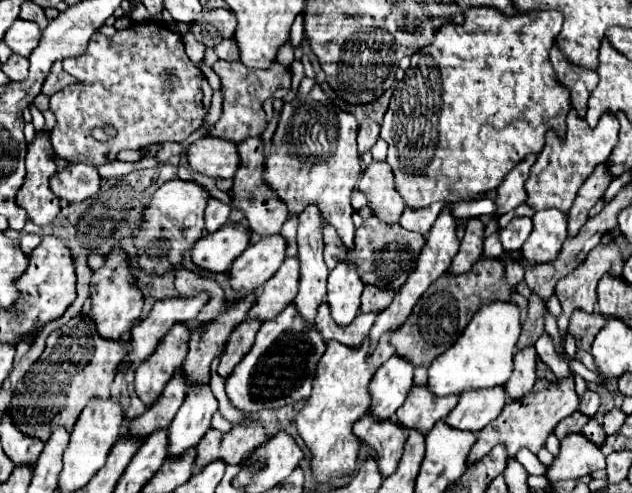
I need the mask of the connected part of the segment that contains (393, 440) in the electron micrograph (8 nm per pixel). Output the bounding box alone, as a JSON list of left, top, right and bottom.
[354,411,406,475]

